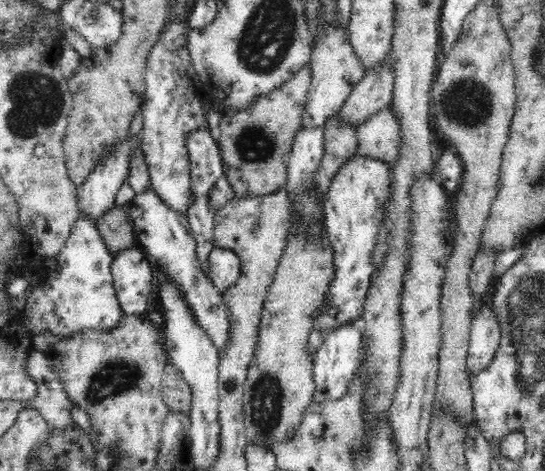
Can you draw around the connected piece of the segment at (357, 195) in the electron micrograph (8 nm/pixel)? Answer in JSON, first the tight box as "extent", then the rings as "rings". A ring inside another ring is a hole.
{"extent":[312,154,392,332],"rings":[[[354,154],[333,176],[324,203],[324,227],[334,251],[334,278],[324,298],[324,308],[314,320],[312,330],[330,332],[344,323],[361,322],[364,303],[374,272],[372,254],[384,218],[384,204],[391,196],[392,170],[388,163]]]}

